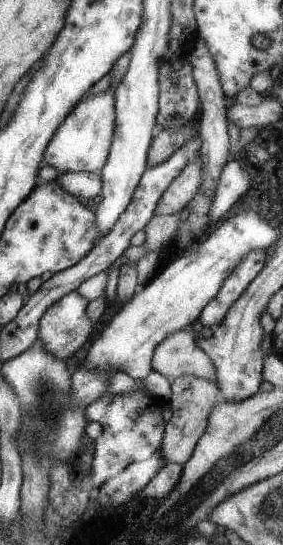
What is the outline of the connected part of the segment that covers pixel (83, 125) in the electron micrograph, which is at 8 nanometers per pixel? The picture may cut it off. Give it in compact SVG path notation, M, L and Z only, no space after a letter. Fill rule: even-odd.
M106 90L75 105L48 140L40 160L40 167L52 166L58 173L99 171L108 157L110 142L115 126L114 100Z

